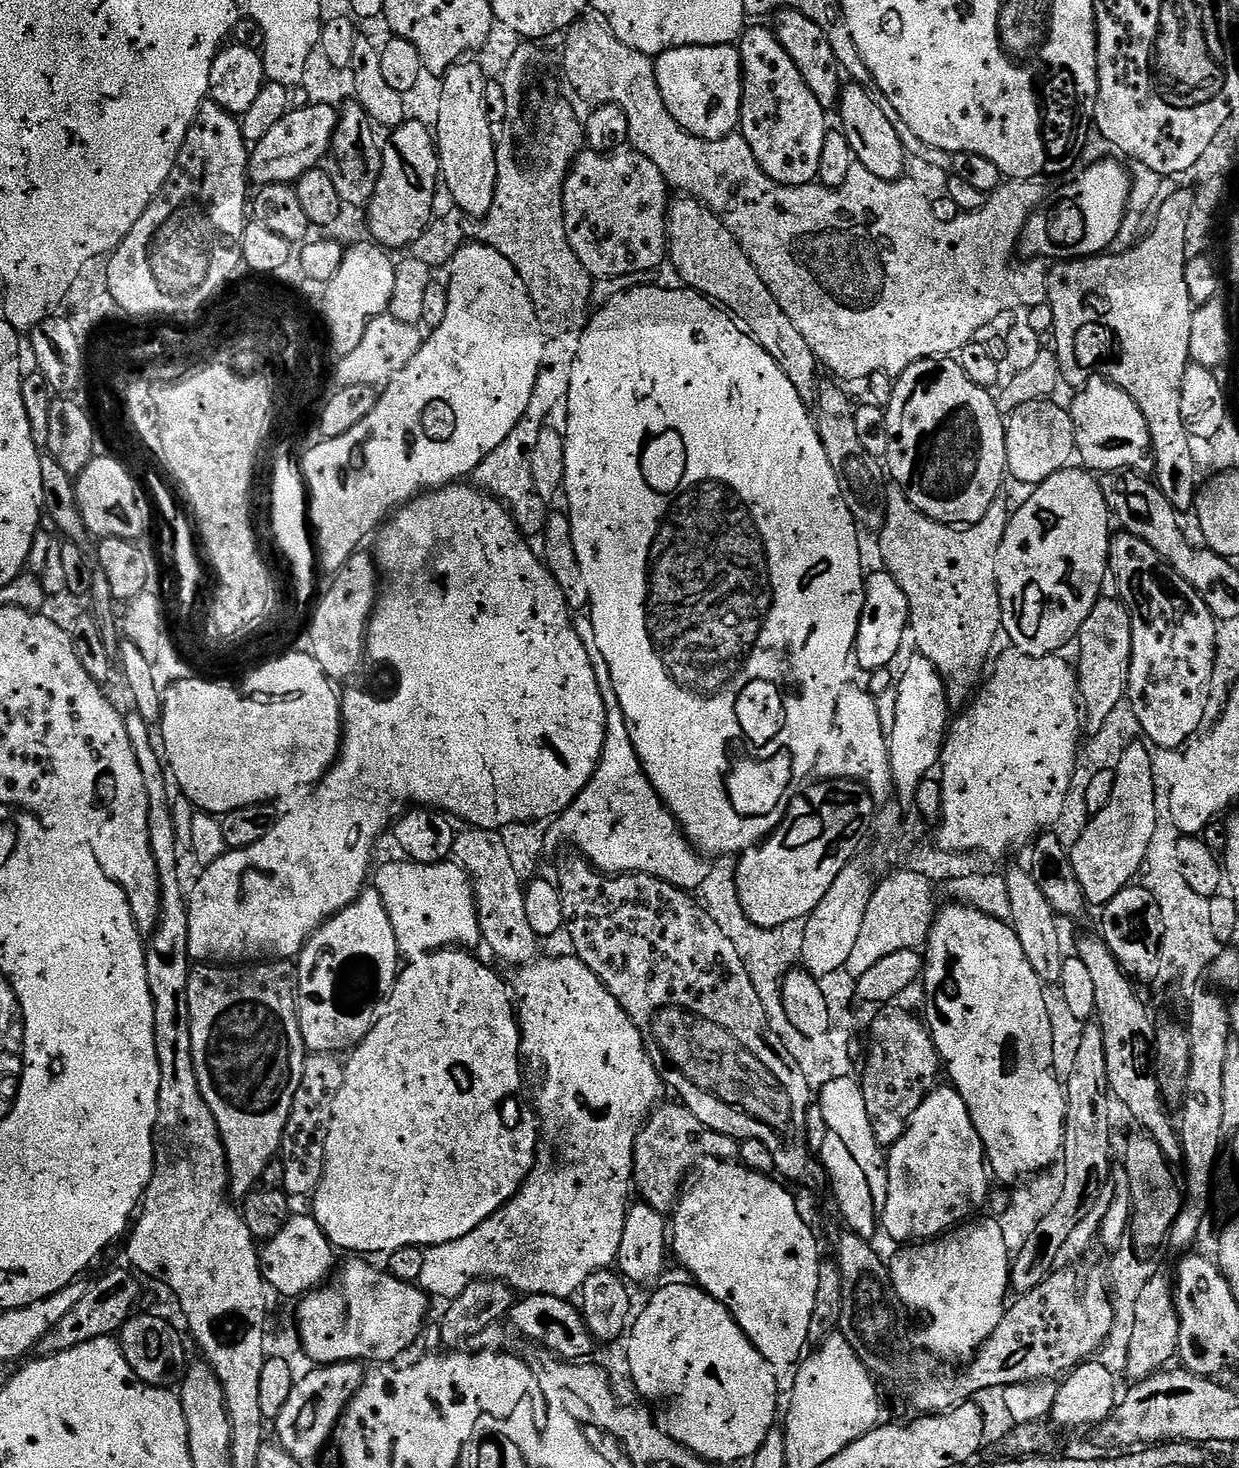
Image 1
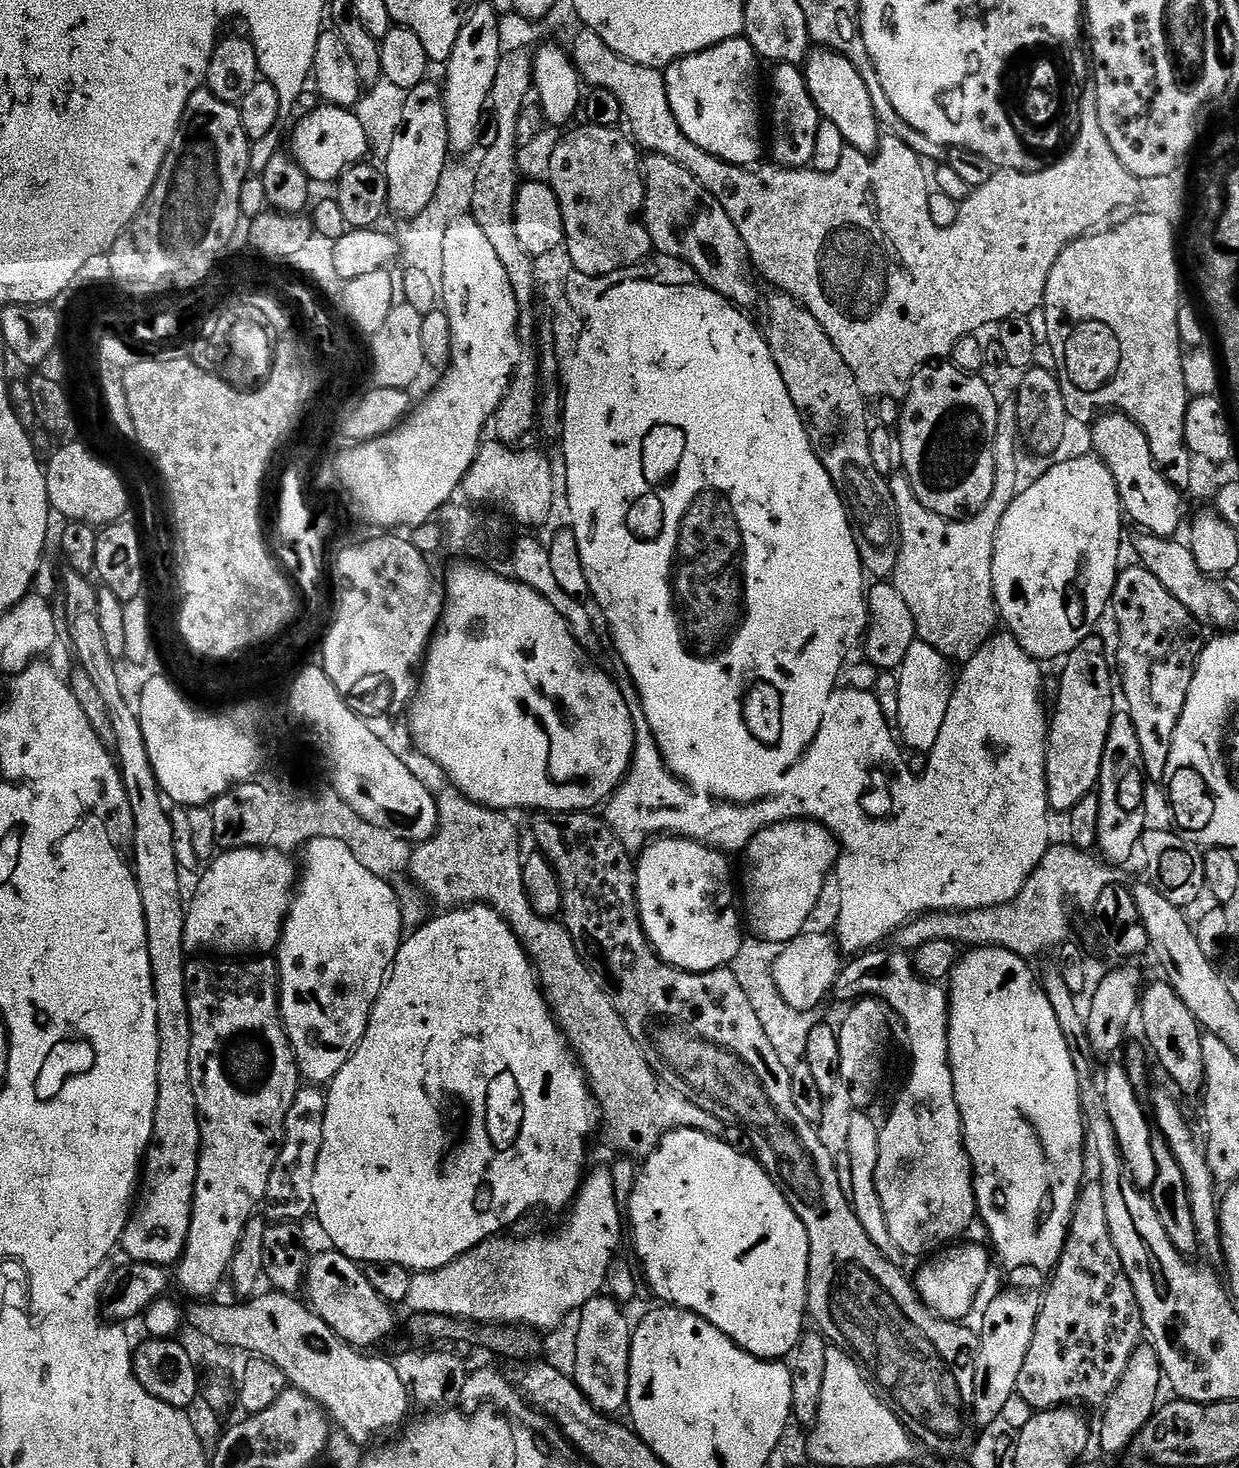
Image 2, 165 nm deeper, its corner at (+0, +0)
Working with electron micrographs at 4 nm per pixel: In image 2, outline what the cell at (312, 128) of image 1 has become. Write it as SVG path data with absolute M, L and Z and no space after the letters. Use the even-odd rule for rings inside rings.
M327 102L308 112L296 124L292 132L290 155L302 166L309 181L331 185L343 170L352 164L359 164L369 155L369 143L362 123L351 107Z

